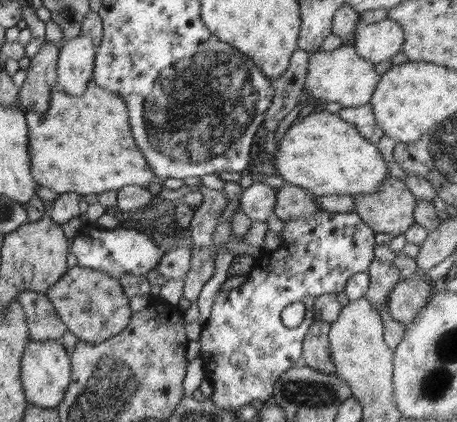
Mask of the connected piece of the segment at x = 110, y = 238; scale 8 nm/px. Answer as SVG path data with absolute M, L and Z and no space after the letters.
M84 224L75 236L74 242L69 246L69 252L77 258L80 266L108 273L118 280L124 275L145 276L150 270L157 268L160 259L166 253L142 230L119 226L114 229L102 229L87 224Z

